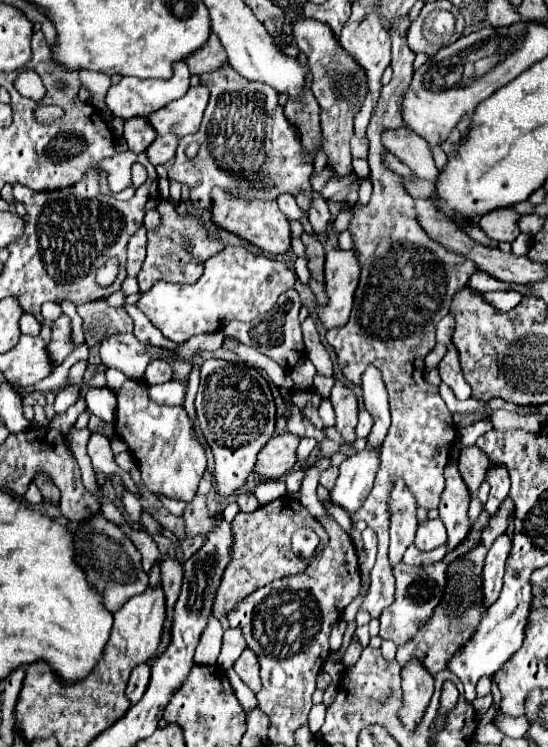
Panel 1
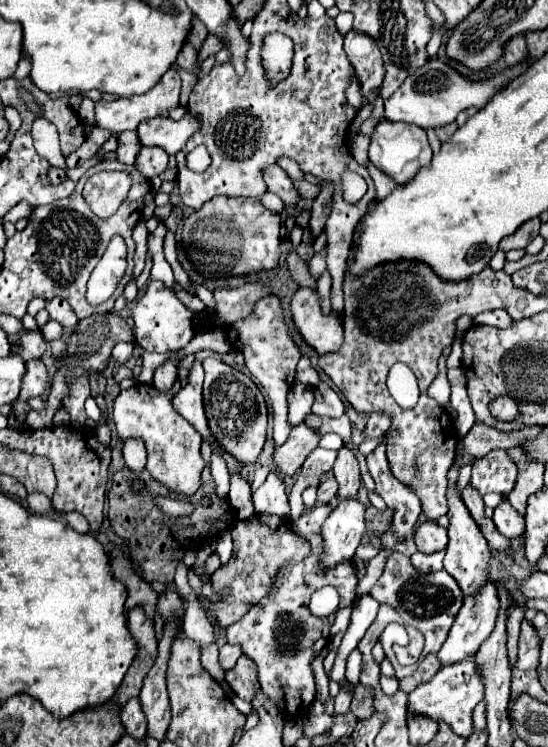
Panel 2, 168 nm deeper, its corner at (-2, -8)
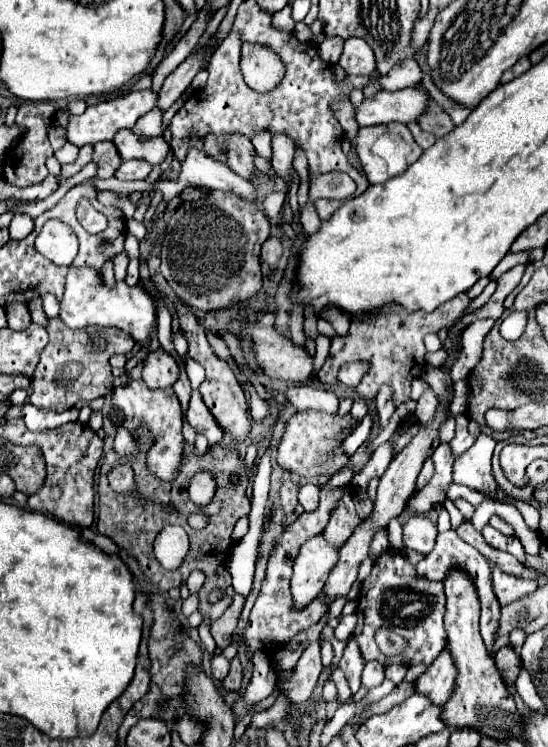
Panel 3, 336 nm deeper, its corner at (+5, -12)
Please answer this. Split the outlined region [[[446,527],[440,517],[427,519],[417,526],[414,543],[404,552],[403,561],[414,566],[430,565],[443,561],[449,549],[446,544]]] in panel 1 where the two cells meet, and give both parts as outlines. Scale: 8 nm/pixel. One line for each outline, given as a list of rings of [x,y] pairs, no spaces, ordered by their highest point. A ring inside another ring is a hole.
[[[440,517],[434,520],[427,519],[423,524],[417,526],[415,533],[414,545],[417,546],[421,552],[434,550],[439,546],[446,544],[446,527]]]
[[[412,543],[408,546],[408,549],[405,550],[403,561],[406,564],[414,566],[430,565],[443,561],[447,552],[449,552],[447,545],[439,546],[434,550],[421,552],[420,549]]]

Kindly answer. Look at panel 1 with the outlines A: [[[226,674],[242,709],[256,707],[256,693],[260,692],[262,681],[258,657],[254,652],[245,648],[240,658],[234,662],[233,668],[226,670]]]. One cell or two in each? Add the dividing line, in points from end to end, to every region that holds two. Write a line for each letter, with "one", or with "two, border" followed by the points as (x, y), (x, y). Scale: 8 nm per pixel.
A: two, border (233, 666), (237, 675), (255, 693)

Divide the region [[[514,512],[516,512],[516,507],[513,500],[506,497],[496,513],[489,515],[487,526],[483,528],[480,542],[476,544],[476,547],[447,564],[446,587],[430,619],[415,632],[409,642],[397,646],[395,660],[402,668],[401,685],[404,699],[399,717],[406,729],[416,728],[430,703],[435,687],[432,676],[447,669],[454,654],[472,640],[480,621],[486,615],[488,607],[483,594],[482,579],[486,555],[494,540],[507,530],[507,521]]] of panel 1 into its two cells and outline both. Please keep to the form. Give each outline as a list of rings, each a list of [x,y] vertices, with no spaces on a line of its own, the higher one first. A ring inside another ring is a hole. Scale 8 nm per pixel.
[[[506,497],[496,513],[489,515],[487,526],[483,528],[480,542],[476,544],[476,547],[447,564],[445,569],[446,587],[438,606],[434,608],[430,619],[415,632],[409,642],[397,646],[395,660],[400,667],[415,657],[422,661],[430,675],[434,675],[447,669],[454,654],[472,640],[480,621],[488,610],[483,594],[482,579],[486,555],[494,540],[507,530],[507,521],[514,512],[516,512],[516,507],[513,500]]]
[[[418,658],[409,659],[401,668],[404,705],[399,717],[406,729],[414,730],[430,703],[435,682],[433,675]]]

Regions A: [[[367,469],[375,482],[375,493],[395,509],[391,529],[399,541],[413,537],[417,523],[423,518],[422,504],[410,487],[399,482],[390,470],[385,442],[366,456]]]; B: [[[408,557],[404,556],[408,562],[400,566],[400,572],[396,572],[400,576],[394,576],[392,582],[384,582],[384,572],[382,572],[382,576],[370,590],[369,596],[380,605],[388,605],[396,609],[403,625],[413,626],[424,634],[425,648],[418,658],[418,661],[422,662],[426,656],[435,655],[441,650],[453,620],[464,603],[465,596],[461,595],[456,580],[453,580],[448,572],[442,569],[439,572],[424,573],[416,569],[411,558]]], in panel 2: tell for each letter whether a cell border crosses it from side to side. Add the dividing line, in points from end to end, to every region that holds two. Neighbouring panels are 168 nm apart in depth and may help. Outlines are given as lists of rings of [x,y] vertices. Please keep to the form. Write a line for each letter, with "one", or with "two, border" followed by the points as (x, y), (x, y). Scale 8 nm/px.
A: one
B: one

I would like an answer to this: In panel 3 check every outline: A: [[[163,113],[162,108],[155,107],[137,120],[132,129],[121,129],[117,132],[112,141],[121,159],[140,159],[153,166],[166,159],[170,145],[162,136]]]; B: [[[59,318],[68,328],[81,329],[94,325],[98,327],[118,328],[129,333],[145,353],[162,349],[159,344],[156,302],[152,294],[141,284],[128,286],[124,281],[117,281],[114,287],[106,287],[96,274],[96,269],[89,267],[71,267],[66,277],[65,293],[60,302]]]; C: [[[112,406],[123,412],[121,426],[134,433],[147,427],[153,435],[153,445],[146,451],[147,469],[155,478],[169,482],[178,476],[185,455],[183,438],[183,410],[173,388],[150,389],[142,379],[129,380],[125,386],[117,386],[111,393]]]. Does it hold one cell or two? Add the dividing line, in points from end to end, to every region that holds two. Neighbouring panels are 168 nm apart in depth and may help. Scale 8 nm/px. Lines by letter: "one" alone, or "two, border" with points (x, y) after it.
A: two, border (131, 130), (145, 136), (161, 135)
B: one
C: one

